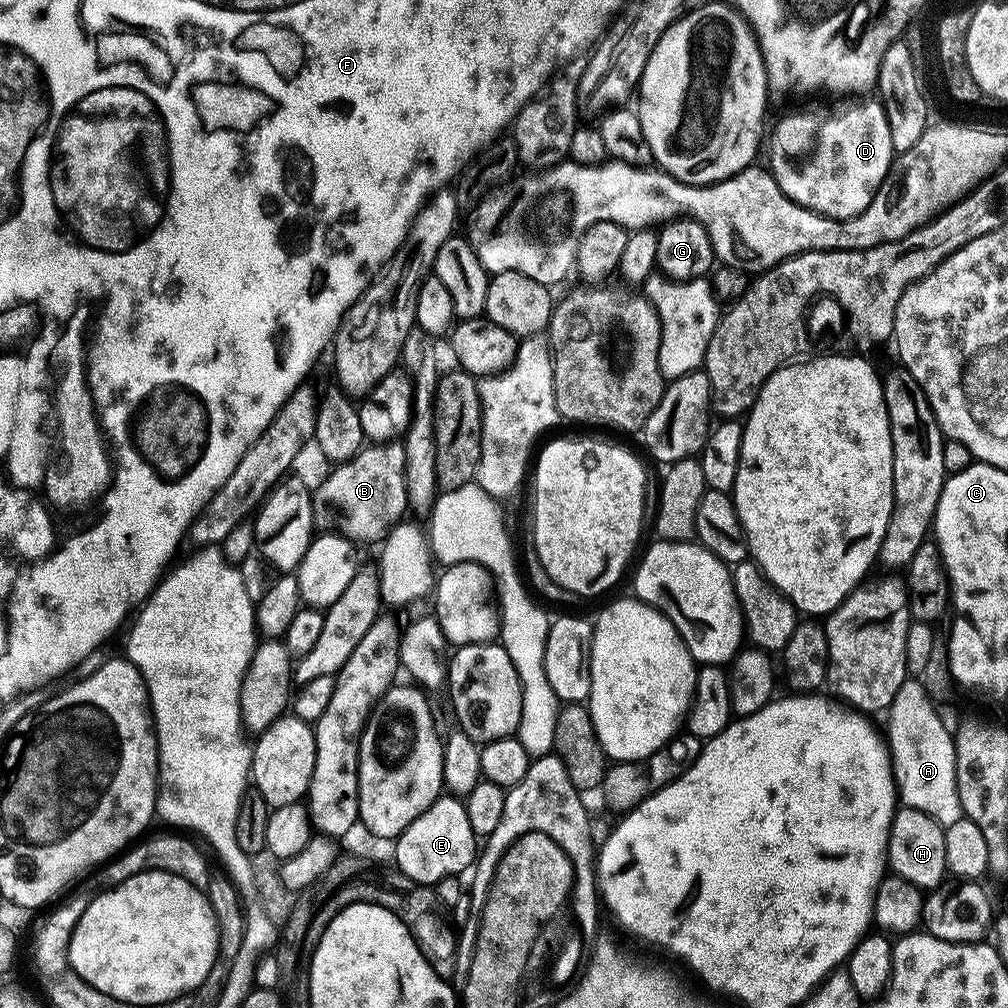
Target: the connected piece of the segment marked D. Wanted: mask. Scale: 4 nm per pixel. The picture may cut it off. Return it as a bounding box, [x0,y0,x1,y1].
[768,99,894,220]

